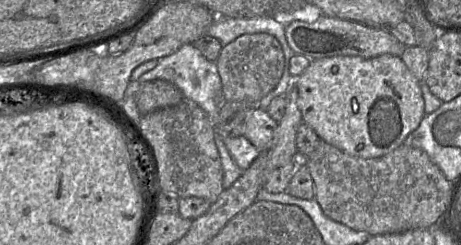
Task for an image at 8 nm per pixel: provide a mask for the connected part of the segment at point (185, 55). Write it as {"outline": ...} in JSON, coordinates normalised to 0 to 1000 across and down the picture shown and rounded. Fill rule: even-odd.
{"outline":[[[421,176],[401,180],[380,216],[341,245],[341,265],[306,306],[295,339],[308,343],[334,327],[358,327],[382,351],[395,376],[401,408],[432,433],[447,457],[466,522],[473,514],[473,457],[484,416],[473,282],[469,257],[449,245]]]}

